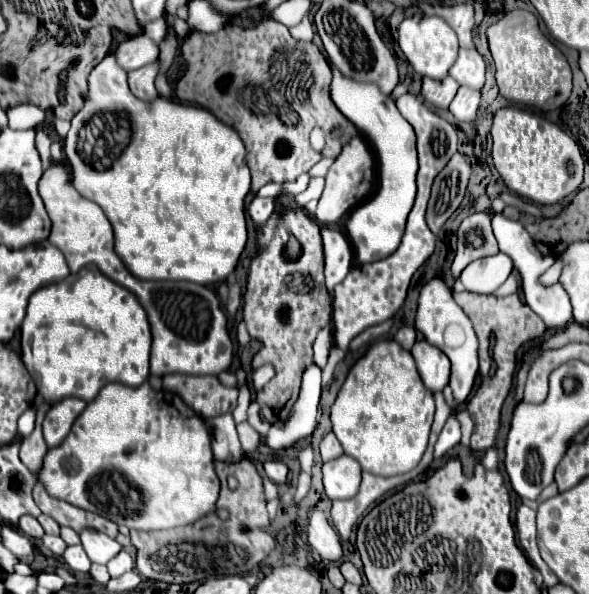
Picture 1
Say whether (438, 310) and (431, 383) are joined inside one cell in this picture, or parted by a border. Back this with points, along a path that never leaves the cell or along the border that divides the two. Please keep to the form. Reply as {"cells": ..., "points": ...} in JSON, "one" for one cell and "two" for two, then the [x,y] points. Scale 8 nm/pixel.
{"cells":"two","points":[[425,339],[448,356],[451,363],[449,385]]}

